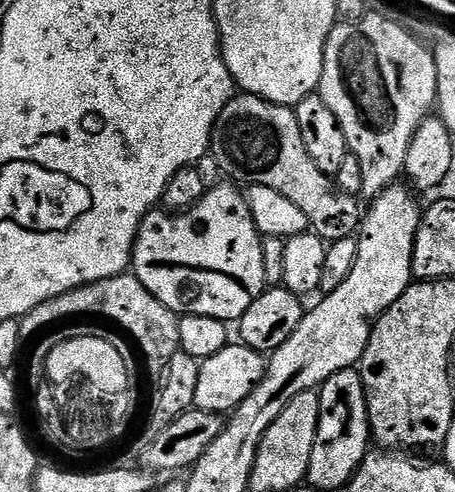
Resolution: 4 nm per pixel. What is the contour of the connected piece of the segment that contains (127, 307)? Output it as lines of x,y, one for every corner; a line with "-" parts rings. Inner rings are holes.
132,273
116,275
103,281
88,283
85,287
76,287
74,291
63,293
49,299
43,305
21,316
22,340
29,341
36,331
44,329
48,323
57,323
60,319
69,319
72,315
102,315
110,319
145,354
145,363
149,366
150,376
156,377
165,372
171,357
181,350
179,341
179,317
163,301
159,301
138,281

